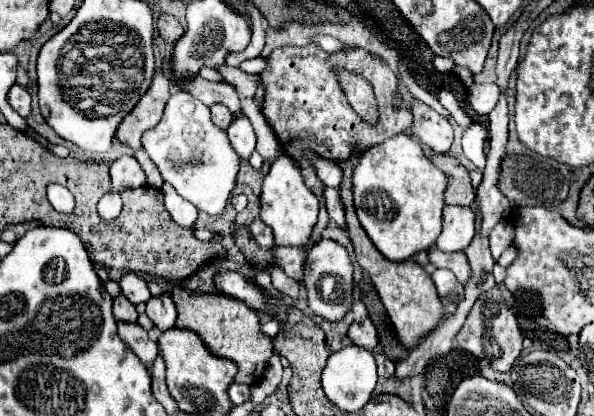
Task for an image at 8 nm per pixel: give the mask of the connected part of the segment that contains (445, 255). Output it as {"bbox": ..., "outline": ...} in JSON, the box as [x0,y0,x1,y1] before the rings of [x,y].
{"bbox":[429,246,471,284],"outline":[[[433,246],[433,248],[429,248],[429,260],[437,268],[451,270],[461,284],[467,284],[467,280],[471,276],[471,268],[469,268],[465,252],[441,252],[439,248]]]}

